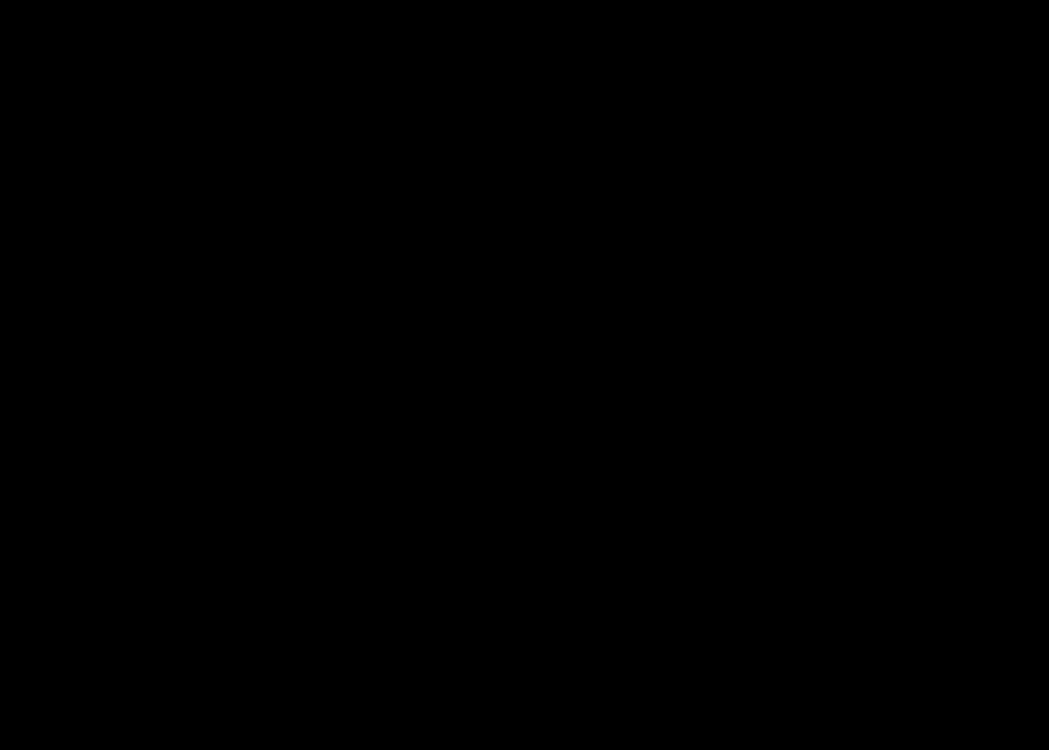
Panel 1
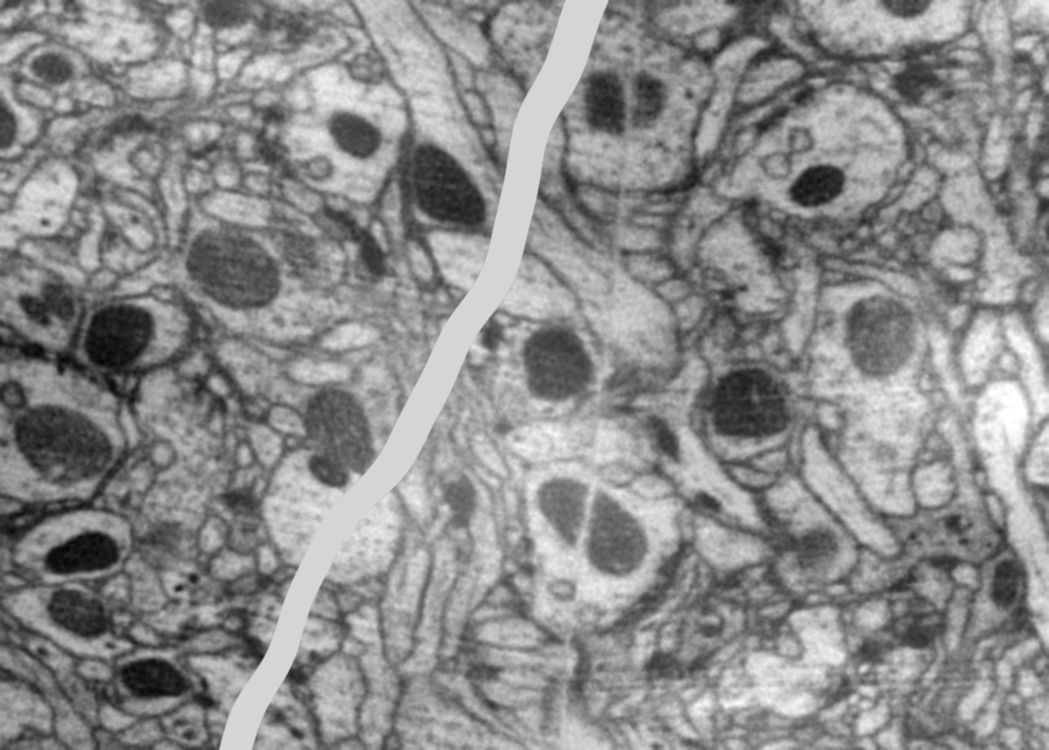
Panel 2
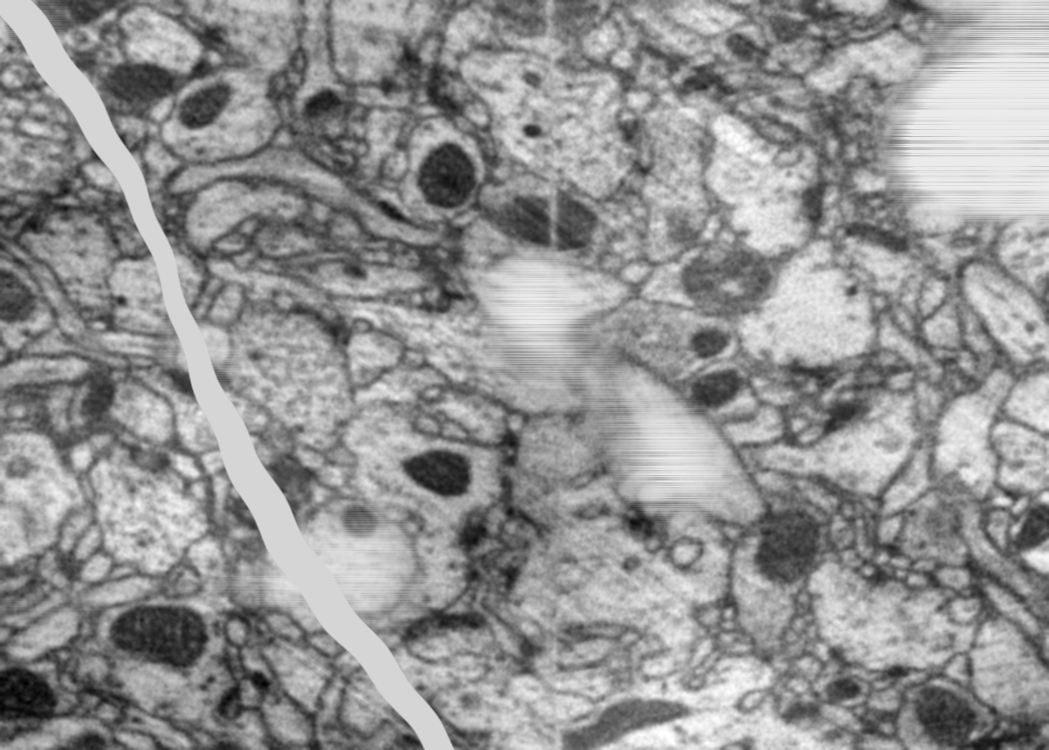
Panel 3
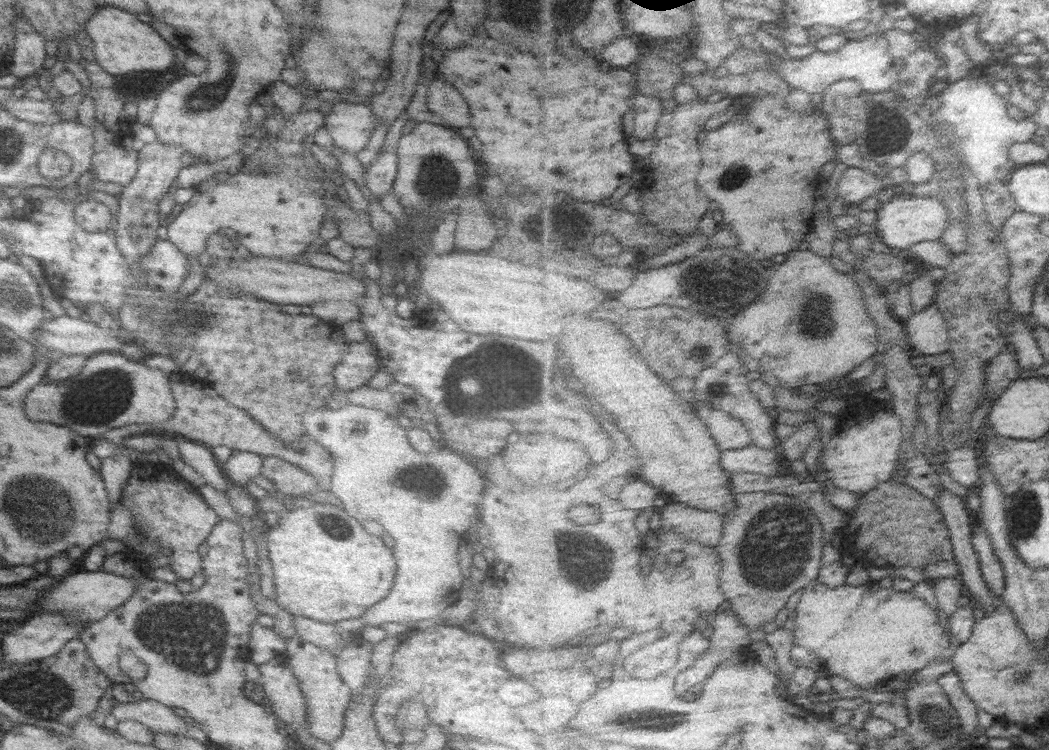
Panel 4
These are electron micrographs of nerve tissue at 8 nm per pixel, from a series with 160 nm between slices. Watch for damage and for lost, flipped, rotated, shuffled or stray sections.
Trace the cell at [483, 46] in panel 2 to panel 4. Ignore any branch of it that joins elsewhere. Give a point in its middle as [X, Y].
[443, 100]

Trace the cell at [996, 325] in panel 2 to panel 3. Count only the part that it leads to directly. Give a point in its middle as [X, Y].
[945, 329]

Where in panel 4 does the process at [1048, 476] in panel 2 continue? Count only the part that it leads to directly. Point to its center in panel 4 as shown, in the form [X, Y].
[1025, 411]

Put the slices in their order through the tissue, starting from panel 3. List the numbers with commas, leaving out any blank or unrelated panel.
3, 4, 2

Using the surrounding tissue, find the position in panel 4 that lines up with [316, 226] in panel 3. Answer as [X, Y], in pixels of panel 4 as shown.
[304, 233]

